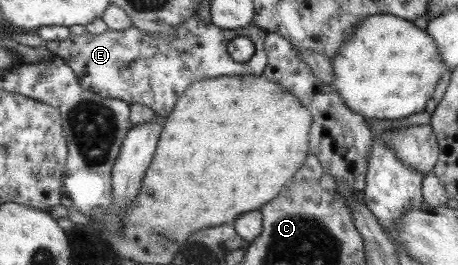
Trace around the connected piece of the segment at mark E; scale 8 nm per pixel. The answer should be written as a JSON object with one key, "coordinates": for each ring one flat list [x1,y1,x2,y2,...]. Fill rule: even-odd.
{"coordinates":[[198,16,184,22,177,30,178,37,172,42,150,36,140,28,126,31,108,30,100,35,84,34,70,36,64,41,48,41,47,49,74,69,80,85,86,91,104,98,117,98,130,104,145,104,158,115,168,118,178,99,189,90,195,81,230,76,264,76,268,64,266,53,267,31,258,26,249,26,239,34,220,26,200,22],[244,34,256,45,256,54,248,62,241,63,232,56,228,48,234,38]]}

